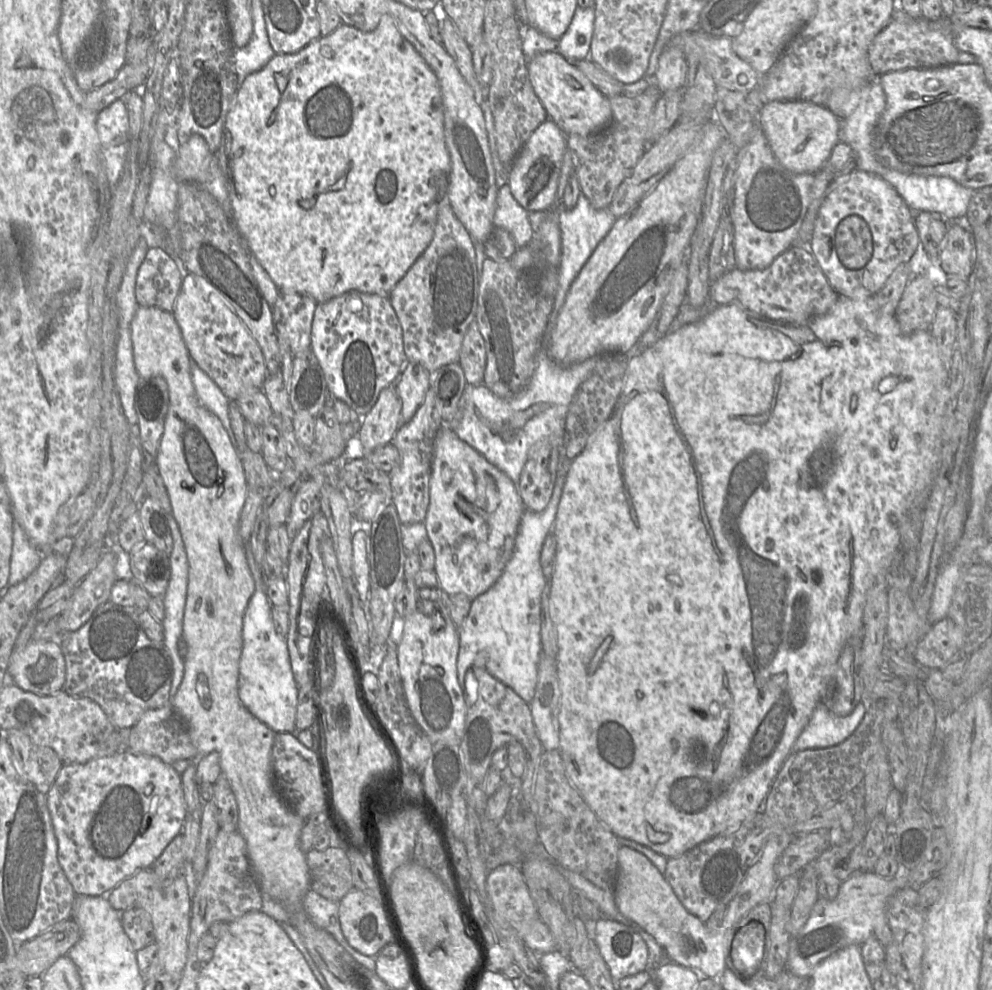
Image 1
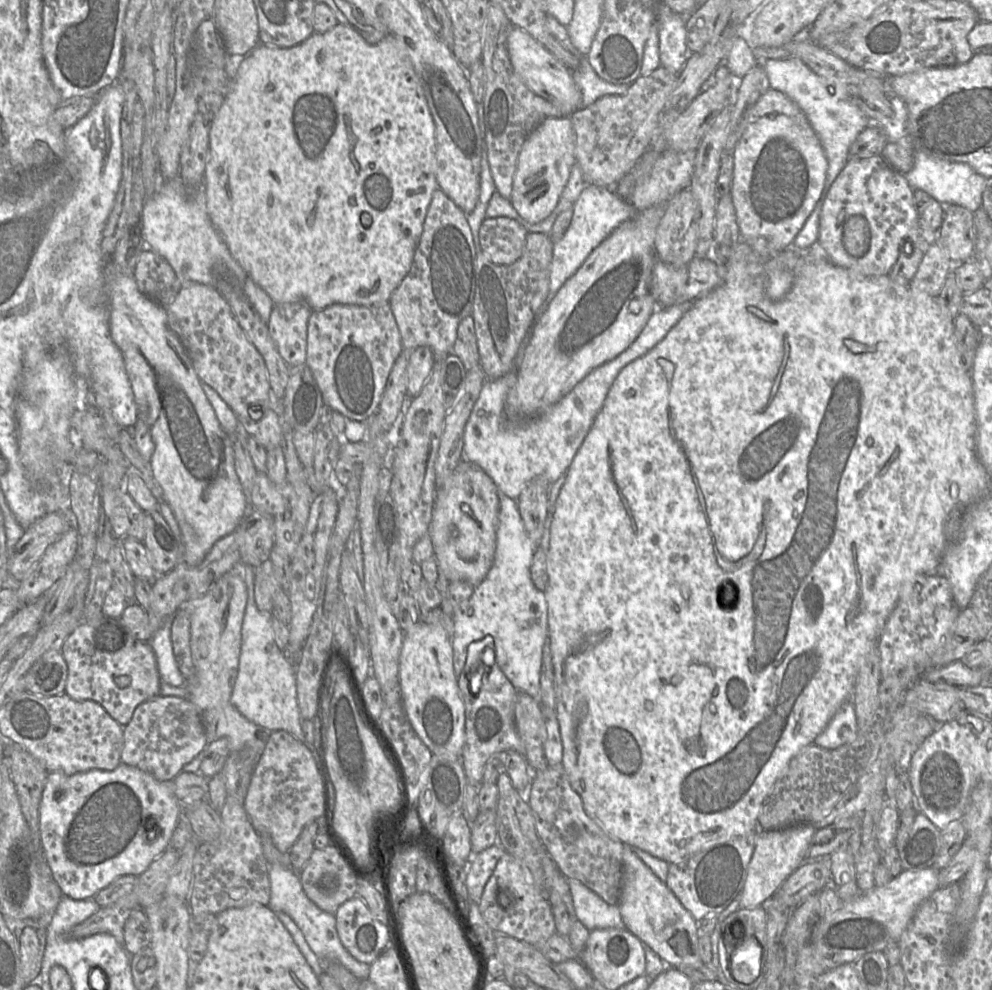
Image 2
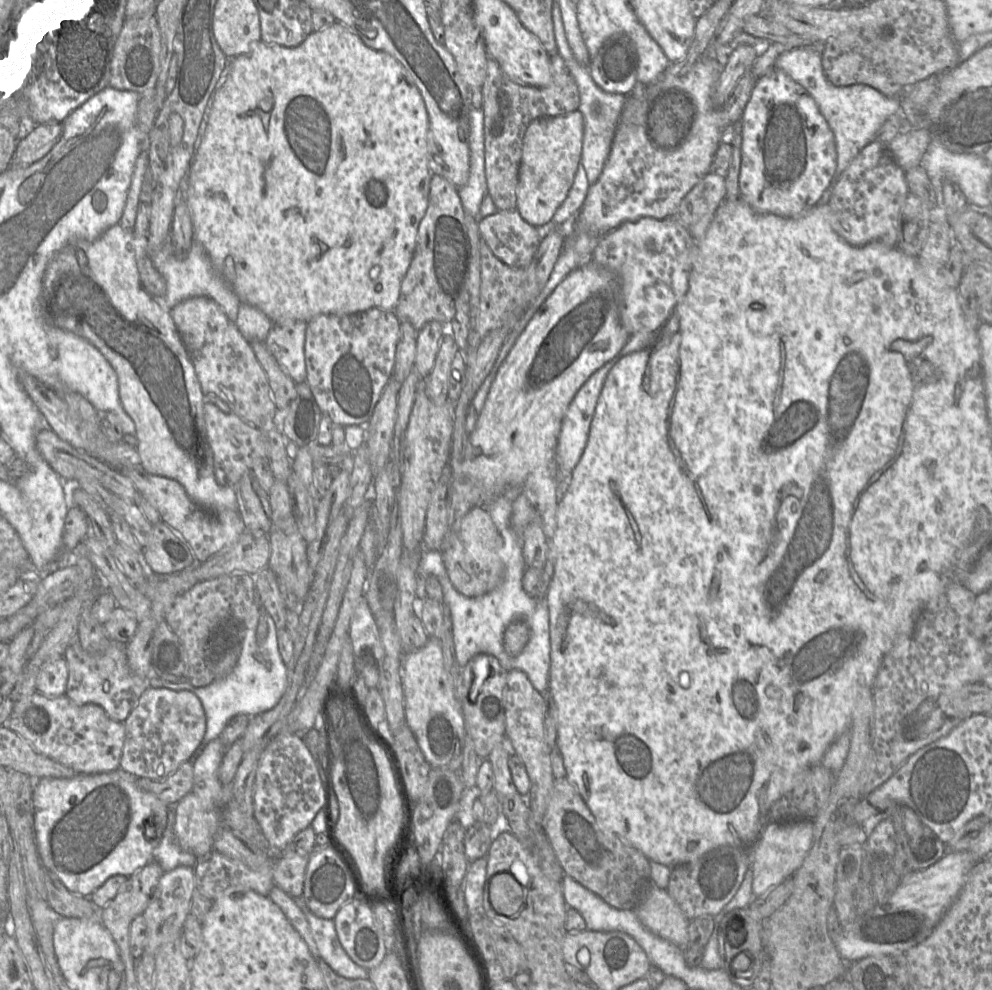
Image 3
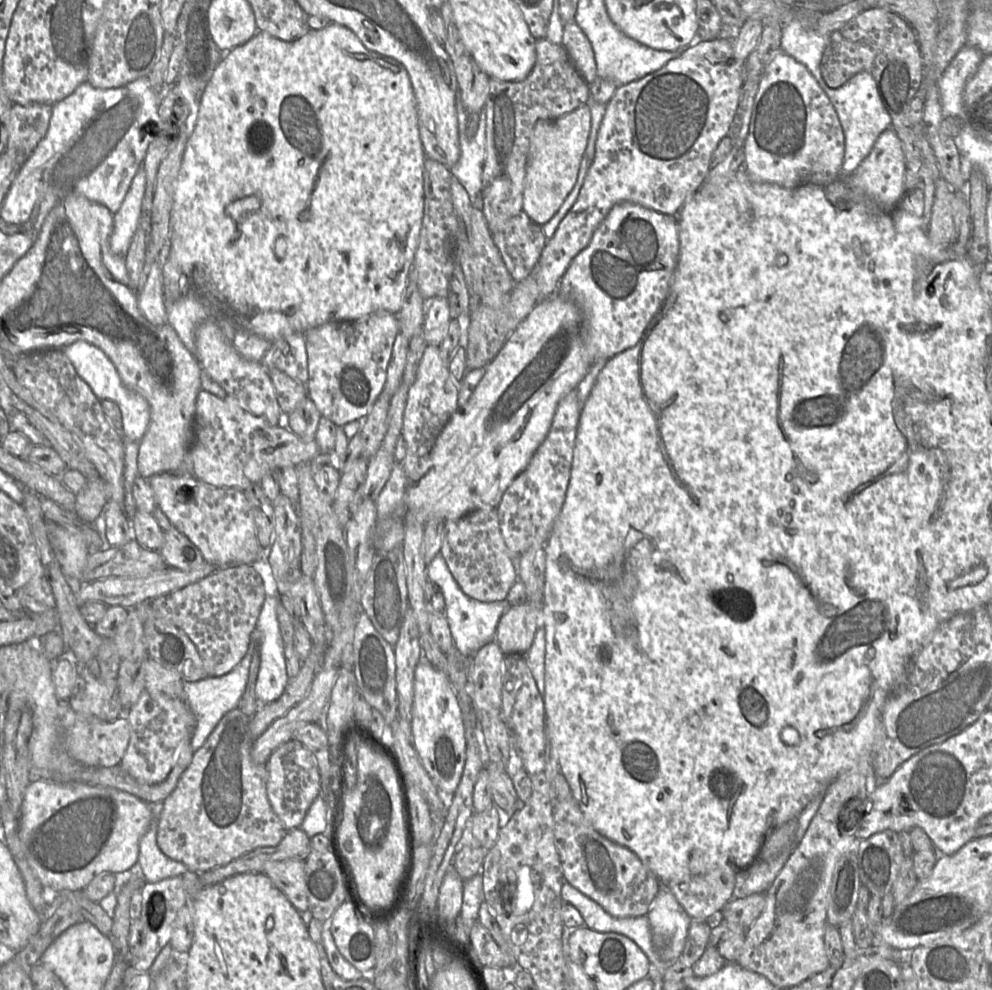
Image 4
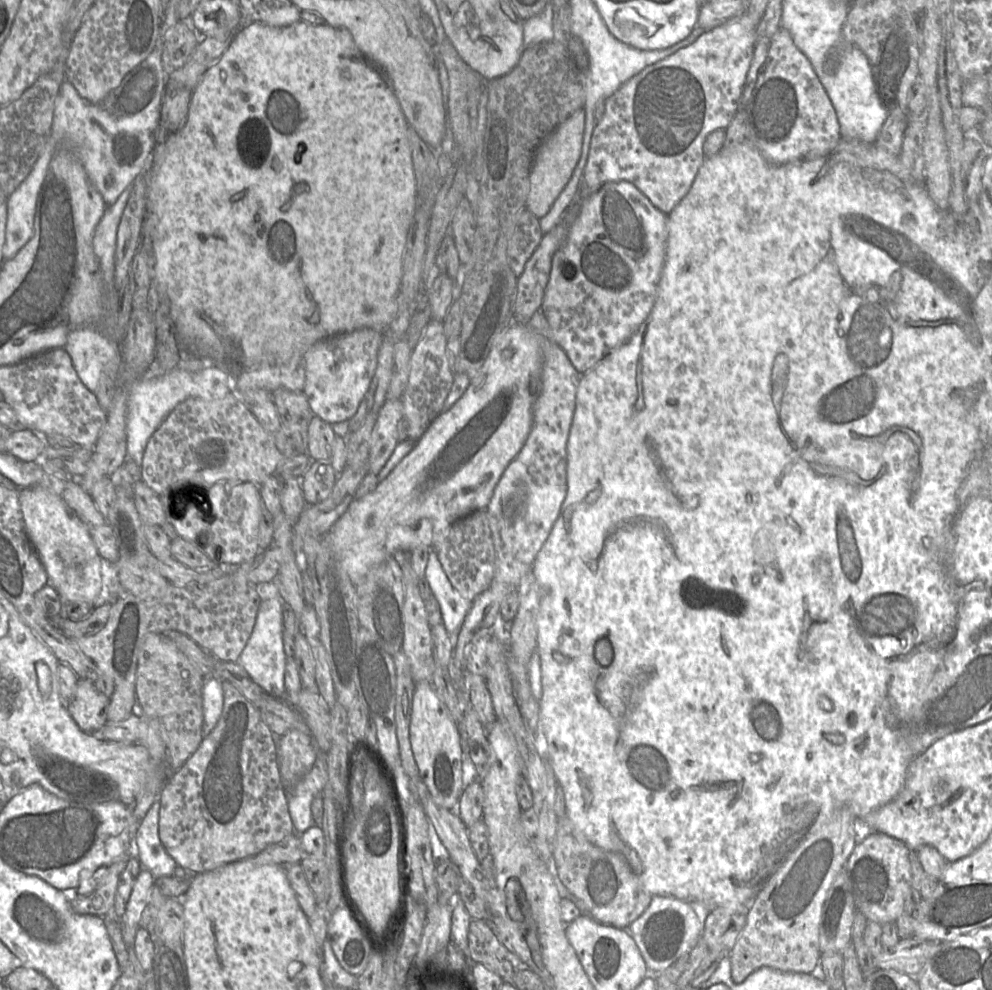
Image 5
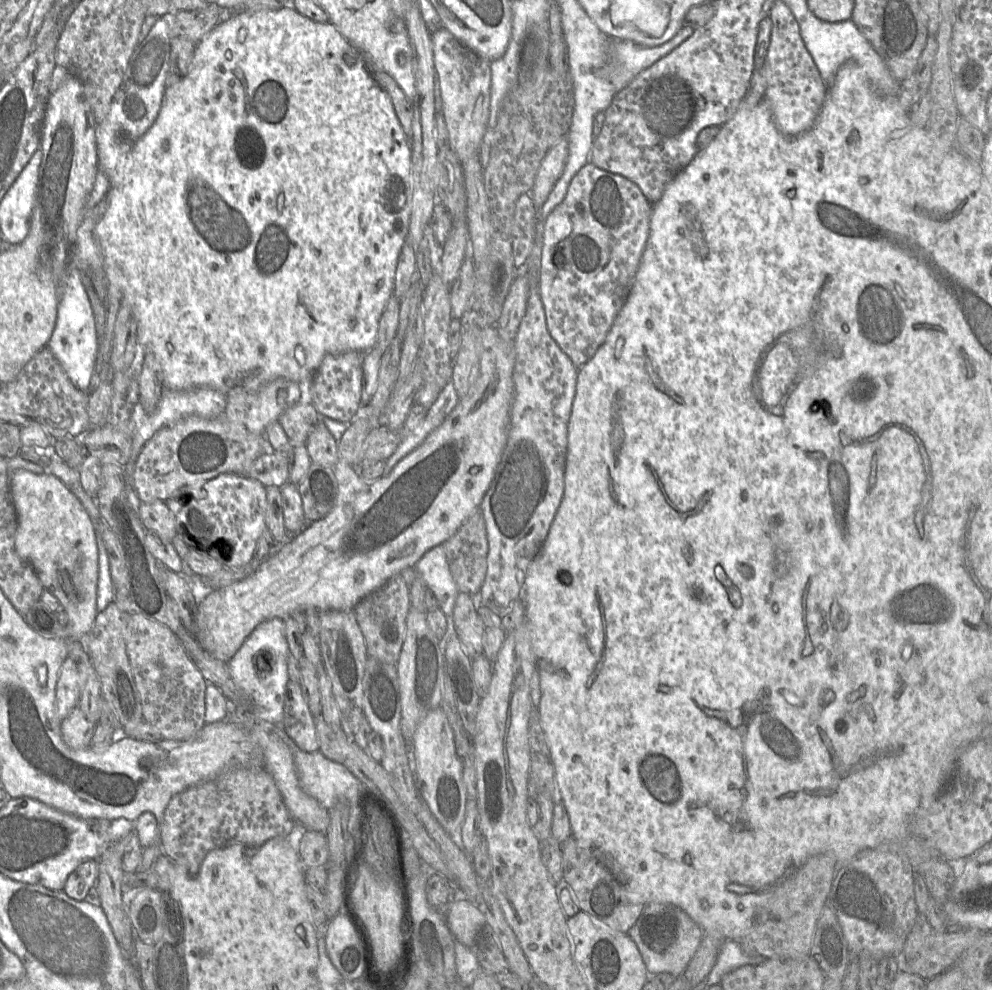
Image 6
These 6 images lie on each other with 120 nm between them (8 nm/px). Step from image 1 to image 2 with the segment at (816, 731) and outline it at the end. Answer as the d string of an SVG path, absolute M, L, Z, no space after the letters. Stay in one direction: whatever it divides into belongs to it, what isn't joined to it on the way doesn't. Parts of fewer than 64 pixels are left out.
M852 698L843 703L835 712L827 726L816 736L813 744L835 749L852 742L857 736L857 719Z

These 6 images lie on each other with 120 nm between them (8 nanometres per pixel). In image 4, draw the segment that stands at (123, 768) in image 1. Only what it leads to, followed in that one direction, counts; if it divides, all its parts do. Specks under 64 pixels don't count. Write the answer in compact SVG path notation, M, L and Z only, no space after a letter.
M40 779L30 782L25 791L19 816L18 838L27 863L48 892L82 891L93 878L102 872L129 874L133 868L134 873L139 873L139 866L135 865L138 862L139 843L149 828L151 818L150 804L125 791L113 787L92 786L84 782L58 783Z

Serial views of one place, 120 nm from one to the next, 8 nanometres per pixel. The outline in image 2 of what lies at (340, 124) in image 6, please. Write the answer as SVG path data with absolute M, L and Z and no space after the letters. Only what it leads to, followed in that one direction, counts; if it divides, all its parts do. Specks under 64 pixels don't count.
M337 23L332 29L317 33L300 44L281 48L267 44L258 44L240 63L233 88L219 109L209 132L209 156L206 163L202 187L206 197L206 208L211 222L219 231L232 257L239 263L247 275L260 286L272 299L274 304L304 302L312 311L321 310L333 304L379 306L388 304L389 299L401 281L410 270L415 249L423 230L423 223L430 205L433 192L439 188L435 176L435 124L429 110L423 88L412 65L400 50L397 41L392 36L386 36L377 44L368 44L355 30Z

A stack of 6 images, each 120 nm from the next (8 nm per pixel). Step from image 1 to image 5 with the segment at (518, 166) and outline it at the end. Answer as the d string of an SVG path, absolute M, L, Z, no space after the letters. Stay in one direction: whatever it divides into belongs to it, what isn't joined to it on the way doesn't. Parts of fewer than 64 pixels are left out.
M579 108L538 146L531 167L530 188L525 205L538 219L549 212L571 178L581 155L584 127L585 111Z

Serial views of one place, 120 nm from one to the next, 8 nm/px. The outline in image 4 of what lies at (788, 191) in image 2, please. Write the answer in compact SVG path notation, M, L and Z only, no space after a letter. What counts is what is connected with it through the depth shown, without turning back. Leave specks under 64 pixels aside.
M779 50L766 67L754 97L744 144L744 170L757 182L774 183L786 188L804 184L825 185L841 175L844 150L843 129L829 98L803 64Z

